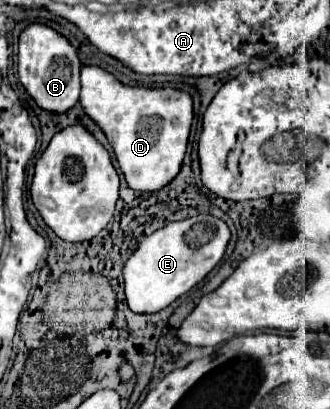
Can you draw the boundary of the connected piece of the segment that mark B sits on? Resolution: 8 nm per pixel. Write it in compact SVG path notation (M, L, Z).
M33 23L19 37L17 75L27 95L47 113L67 113L79 99L79 57L73 45L47 25Z

